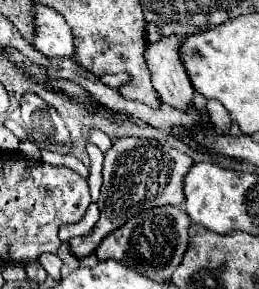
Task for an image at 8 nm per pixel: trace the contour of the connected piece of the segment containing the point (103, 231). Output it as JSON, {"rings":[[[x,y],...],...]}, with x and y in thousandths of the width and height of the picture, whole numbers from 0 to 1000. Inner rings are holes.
{"rings":[[[452,478],[429,519],[405,533],[398,644],[390,644],[390,678],[375,692],[390,747],[328,817],[266,830],[266,872],[313,900],[359,879],[359,865],[413,810],[467,789],[521,740],[598,713],[707,706],[714,699],[707,616],[737,574],[745,554],[660,505],[598,505],[591,491],[544,478]]]}

